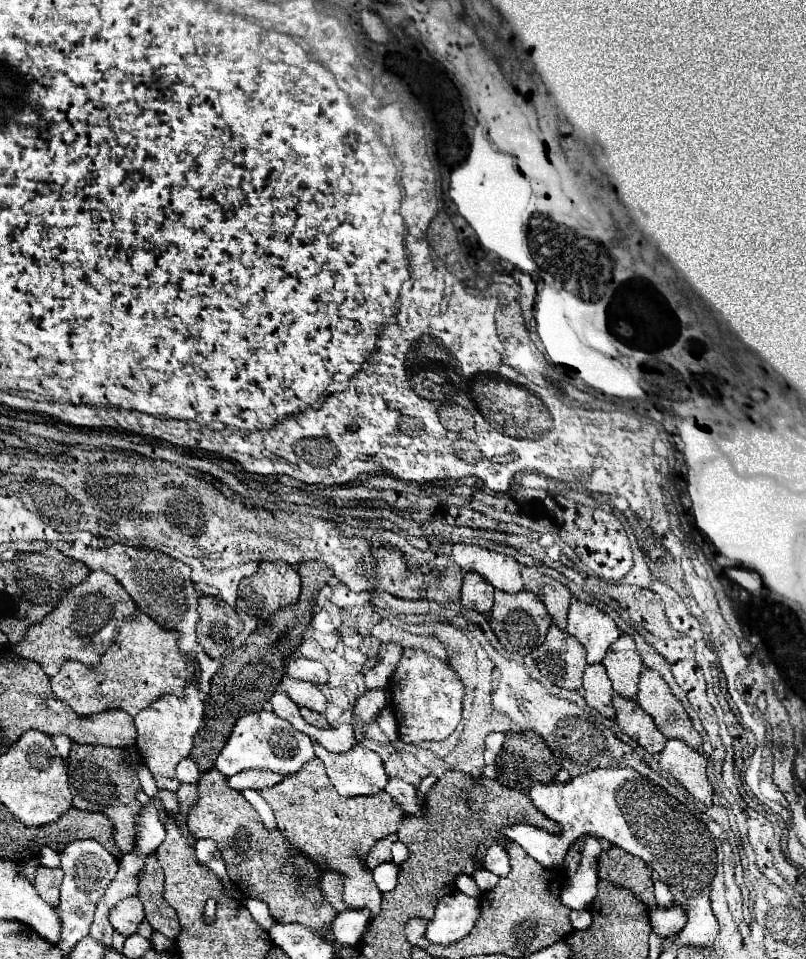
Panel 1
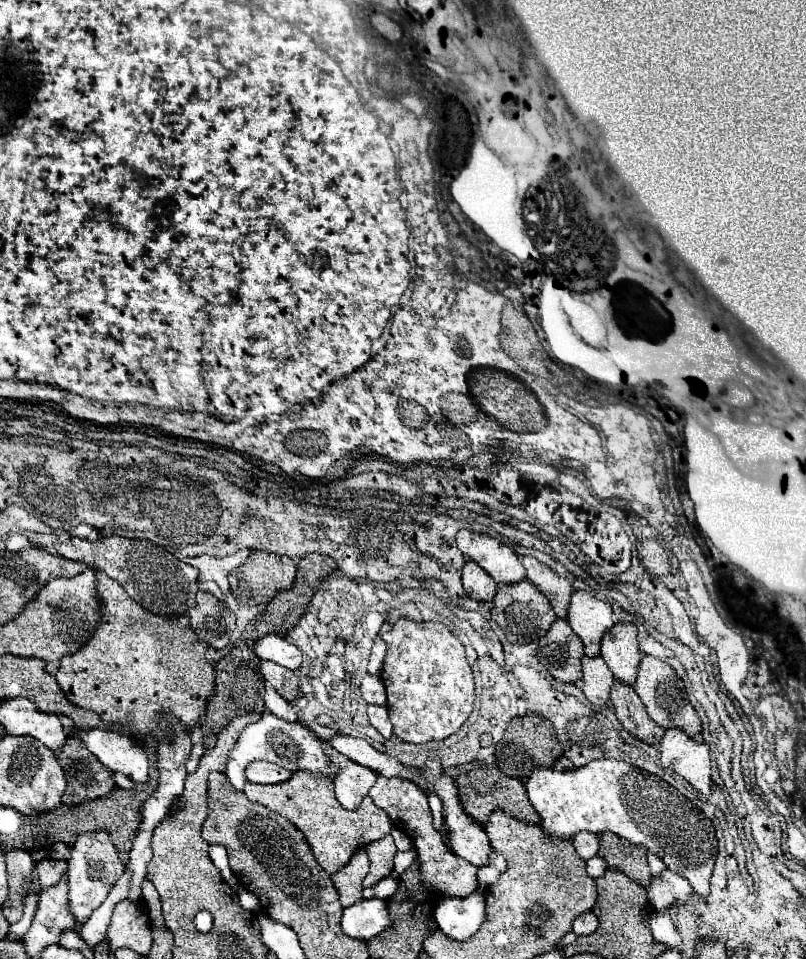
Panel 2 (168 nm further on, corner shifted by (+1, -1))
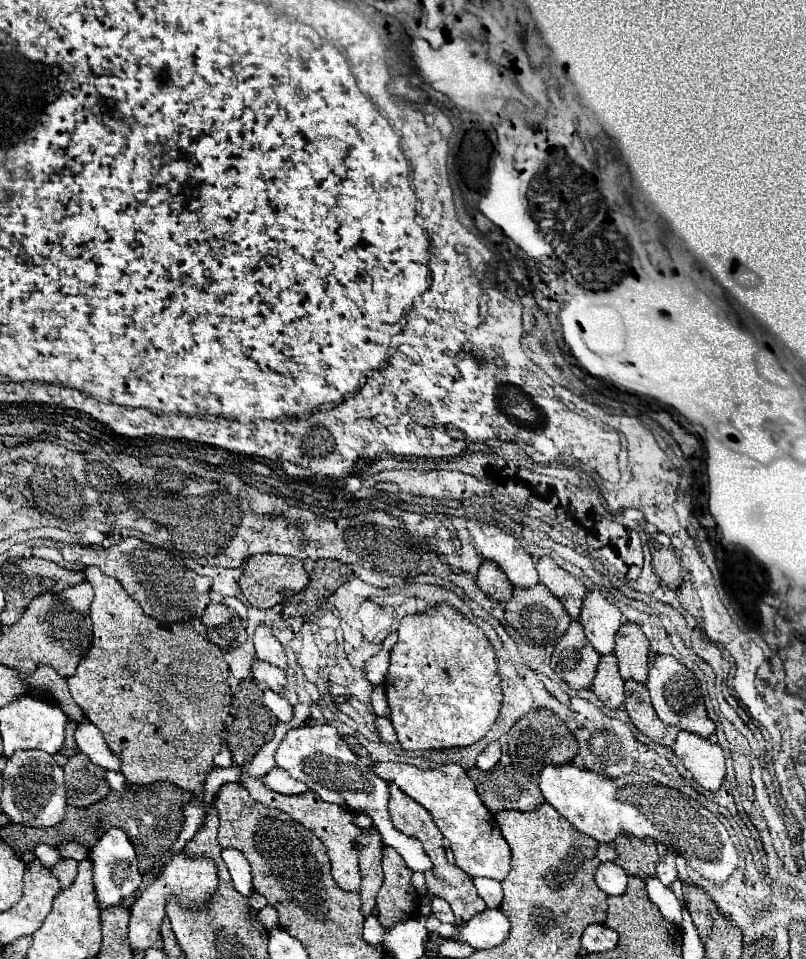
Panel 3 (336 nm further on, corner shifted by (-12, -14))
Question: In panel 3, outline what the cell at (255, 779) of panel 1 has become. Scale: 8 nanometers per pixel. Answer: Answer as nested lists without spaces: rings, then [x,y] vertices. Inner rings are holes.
[[[274,767],[264,779],[264,785],[270,787],[272,791],[276,793],[282,793],[282,795],[300,795],[300,793],[306,793],[308,787],[306,783],[300,783],[296,779],[292,779],[286,771],[282,771],[280,767]]]

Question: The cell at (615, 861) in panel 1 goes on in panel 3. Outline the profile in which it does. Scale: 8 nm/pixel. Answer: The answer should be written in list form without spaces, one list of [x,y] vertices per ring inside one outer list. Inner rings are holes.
[[[618,835],[616,841],[612,843],[618,857],[616,865],[620,865],[626,875],[634,877],[654,877],[656,875],[656,863],[658,863],[658,853],[656,853],[656,841],[654,839],[634,839],[632,835]]]

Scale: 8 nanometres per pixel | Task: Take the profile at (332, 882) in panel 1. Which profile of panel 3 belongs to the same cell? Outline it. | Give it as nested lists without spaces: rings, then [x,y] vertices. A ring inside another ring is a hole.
[[[364,829],[362,837],[358,839],[360,843],[360,875],[362,875],[362,885],[360,885],[360,899],[362,899],[362,915],[368,917],[376,905],[376,893],[384,883],[384,875],[382,875],[382,841],[378,831],[372,829]]]

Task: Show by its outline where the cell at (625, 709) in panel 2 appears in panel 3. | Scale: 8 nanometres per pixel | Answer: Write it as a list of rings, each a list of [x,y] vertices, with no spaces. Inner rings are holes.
[[[626,681],[626,701],[624,707],[632,719],[632,723],[636,725],[636,729],[640,733],[644,733],[648,739],[652,739],[654,743],[662,745],[662,747],[672,747],[674,739],[678,735],[678,727],[674,725],[664,725],[656,711],[652,709],[650,703],[650,695],[648,689],[642,683],[634,683],[634,681]]]

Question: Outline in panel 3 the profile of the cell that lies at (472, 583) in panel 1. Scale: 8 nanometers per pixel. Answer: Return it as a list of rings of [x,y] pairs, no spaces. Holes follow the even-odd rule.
[[[484,561],[478,571],[478,589],[486,593],[494,601],[510,601],[512,599],[512,585],[502,575],[502,569],[496,563]]]

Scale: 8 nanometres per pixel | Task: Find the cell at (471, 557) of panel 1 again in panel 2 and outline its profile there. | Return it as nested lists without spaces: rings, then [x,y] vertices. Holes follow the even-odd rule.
[[[461,530],[457,534],[457,546],[467,560],[477,562],[497,584],[517,584],[525,578],[525,568],[521,566],[513,548],[491,536]]]

